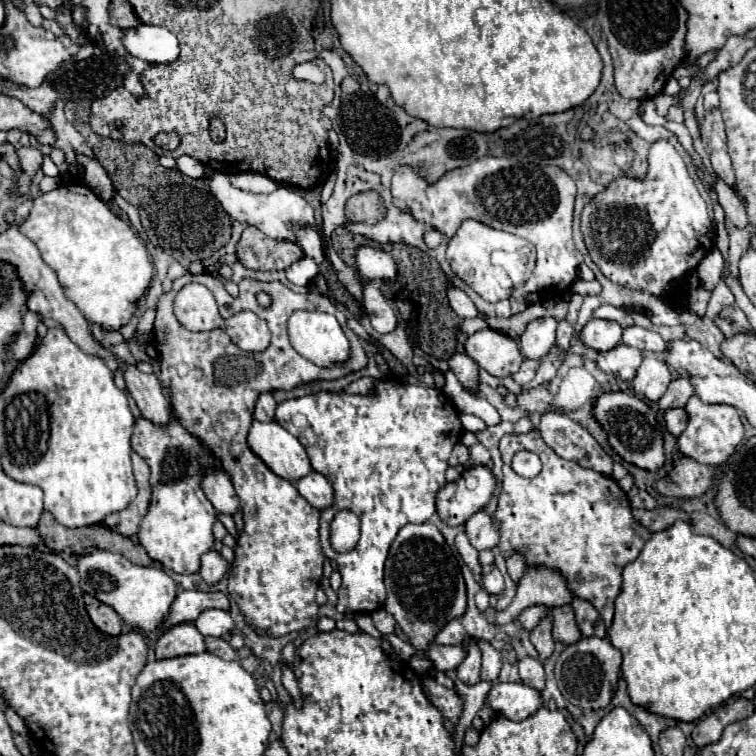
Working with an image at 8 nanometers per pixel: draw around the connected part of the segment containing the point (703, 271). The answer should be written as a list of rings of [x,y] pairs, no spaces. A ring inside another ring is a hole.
[[[715,246],[703,257],[701,263],[699,263],[697,273],[699,273],[699,281],[705,289],[713,289],[719,283],[724,263],[723,256]]]

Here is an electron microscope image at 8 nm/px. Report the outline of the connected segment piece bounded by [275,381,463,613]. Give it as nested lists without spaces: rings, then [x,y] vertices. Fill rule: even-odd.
[[[379,381],[373,397],[367,397],[367,395],[347,395],[345,391],[319,391],[319,393],[313,393],[313,395],[305,395],[305,397],[281,401],[281,403],[277,405],[275,421],[277,421],[283,429],[287,429],[291,435],[295,435],[295,437],[299,439],[299,443],[305,447],[305,451],[307,451],[307,455],[309,455],[309,461],[311,461],[313,471],[325,475],[327,481],[333,485],[333,491],[335,491],[333,505],[327,507],[327,509],[323,509],[323,511],[321,511],[321,519],[319,519],[321,551],[323,551],[323,555],[325,555],[327,559],[331,559],[331,561],[337,563],[339,573],[341,573],[341,577],[343,577],[343,583],[341,583],[341,587],[339,587],[339,591],[337,591],[339,601],[337,601],[335,609],[337,609],[339,613],[371,613],[371,611],[381,609],[383,603],[385,603],[383,565],[385,565],[387,551],[389,551],[389,547],[391,547],[397,531],[399,531],[403,525],[407,525],[407,523],[425,523],[425,521],[429,521],[431,515],[433,515],[435,509],[437,509],[437,493],[439,493],[439,489],[447,483],[447,481],[445,481],[445,469],[449,467],[449,465],[447,465],[447,457],[449,457],[453,445],[459,441],[459,435],[463,435],[463,427],[461,427],[461,423],[459,423],[459,413],[457,413],[457,409],[455,409],[453,403],[449,403],[447,397],[445,397],[441,391],[437,391],[435,387],[429,387],[429,389],[425,389],[425,387],[421,387],[421,385],[407,385],[407,387],[403,387],[403,385],[397,385],[397,383],[393,383],[393,381]],[[341,509],[349,509],[349,511],[353,511],[353,513],[361,519],[361,539],[359,539],[357,547],[355,547],[351,553],[337,555],[337,553],[331,549],[331,545],[329,545],[329,523],[331,523],[333,515],[335,515],[337,511],[341,511]]]

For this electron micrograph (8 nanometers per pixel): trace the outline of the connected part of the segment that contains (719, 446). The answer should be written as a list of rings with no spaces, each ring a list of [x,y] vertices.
[[[697,395],[689,399],[685,405],[685,411],[689,415],[687,429],[679,435],[679,451],[697,463],[705,465],[721,465],[729,459],[729,455],[735,451],[739,441],[743,439],[743,423],[739,419],[739,411],[731,405],[707,405]]]

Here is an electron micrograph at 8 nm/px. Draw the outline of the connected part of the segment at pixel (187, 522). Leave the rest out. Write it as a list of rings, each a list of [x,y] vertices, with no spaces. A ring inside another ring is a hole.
[[[137,419],[131,447],[151,467],[151,505],[139,525],[139,543],[149,557],[173,573],[191,575],[199,571],[199,557],[213,547],[211,527],[215,523],[215,509],[201,489],[201,465],[221,467],[213,453],[203,443],[185,431],[175,419],[169,427],[157,427],[147,419]]]

